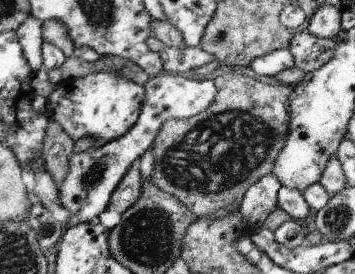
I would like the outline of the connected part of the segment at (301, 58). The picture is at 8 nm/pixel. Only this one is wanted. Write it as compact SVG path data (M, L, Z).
M301 28L293 33L293 40L289 40L287 48L294 58L294 67L311 73L333 58L337 44L339 42L334 38L319 38Z

